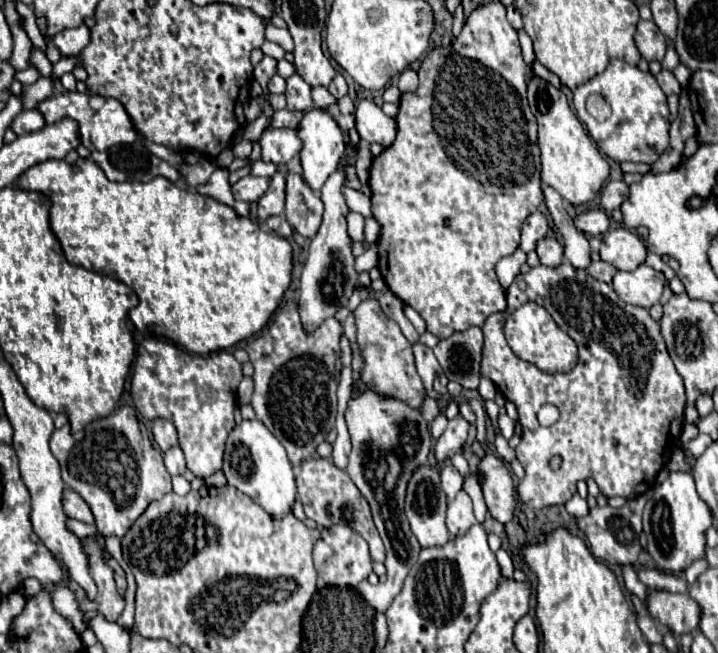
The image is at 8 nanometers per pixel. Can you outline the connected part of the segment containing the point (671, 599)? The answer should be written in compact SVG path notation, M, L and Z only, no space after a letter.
M650 591L648 613L654 619L660 619L662 625L670 627L678 635L692 633L694 629L698 629L700 623L700 605L696 605L696 601L690 603L688 593Z

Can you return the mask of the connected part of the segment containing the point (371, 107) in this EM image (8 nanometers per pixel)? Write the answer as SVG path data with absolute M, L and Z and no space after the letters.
M362 99L356 107L356 131L368 143L390 147L396 137L396 121L388 117L374 101Z

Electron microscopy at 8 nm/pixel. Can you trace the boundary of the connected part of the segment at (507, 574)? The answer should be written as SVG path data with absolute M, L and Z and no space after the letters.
M498 549L496 551L496 559L498 559L498 565L500 565L500 571L502 571L502 579L512 579L512 559L510 555L504 551L504 549Z

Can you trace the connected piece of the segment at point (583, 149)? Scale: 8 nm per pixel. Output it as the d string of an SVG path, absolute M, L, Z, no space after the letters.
M542 77L528 79L528 103L538 121L538 147L542 153L542 183L554 187L566 201L578 205L596 197L596 191L608 179L610 167L592 143L590 135L568 107L566 95Z

